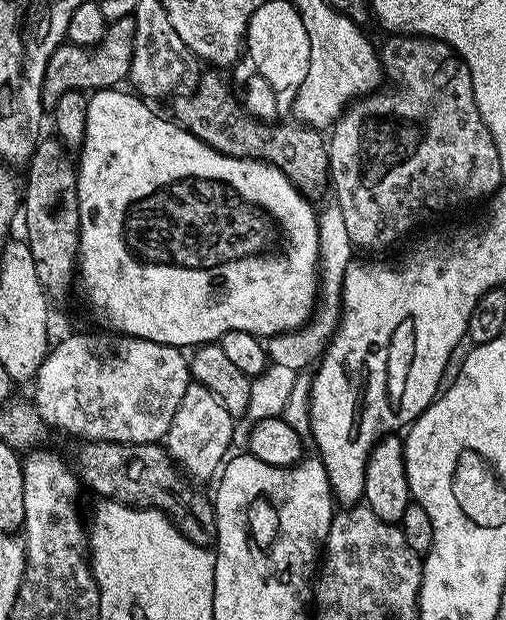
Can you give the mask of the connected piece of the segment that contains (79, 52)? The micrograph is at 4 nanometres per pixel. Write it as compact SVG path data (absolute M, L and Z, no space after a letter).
M132 16L121 19L115 19L108 23L105 31L105 39L95 46L75 46L64 44L57 46L53 50L53 55L45 62L45 71L41 74L41 98L39 97L39 106L42 111L52 111L55 104L59 104L59 96L63 92L72 90L99 91L117 88L128 79L131 60L133 59L133 45L135 44L135 20Z

